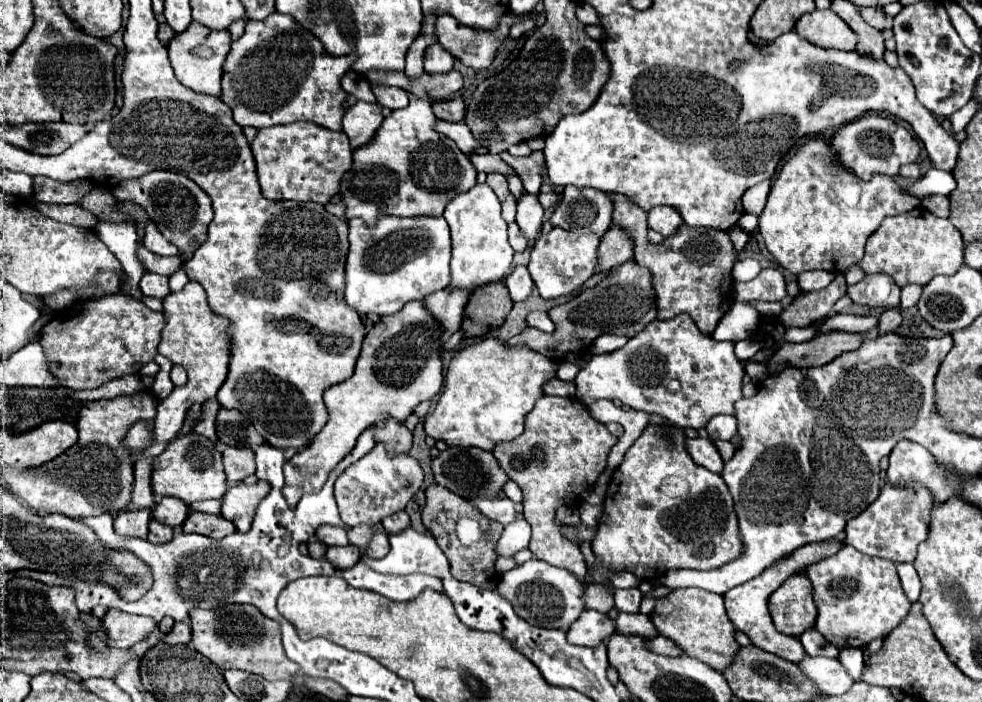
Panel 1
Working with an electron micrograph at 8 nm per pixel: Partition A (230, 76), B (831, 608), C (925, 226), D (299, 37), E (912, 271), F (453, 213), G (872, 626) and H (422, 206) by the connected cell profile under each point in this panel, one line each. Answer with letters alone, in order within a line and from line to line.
A D
B G
C E
F
H

